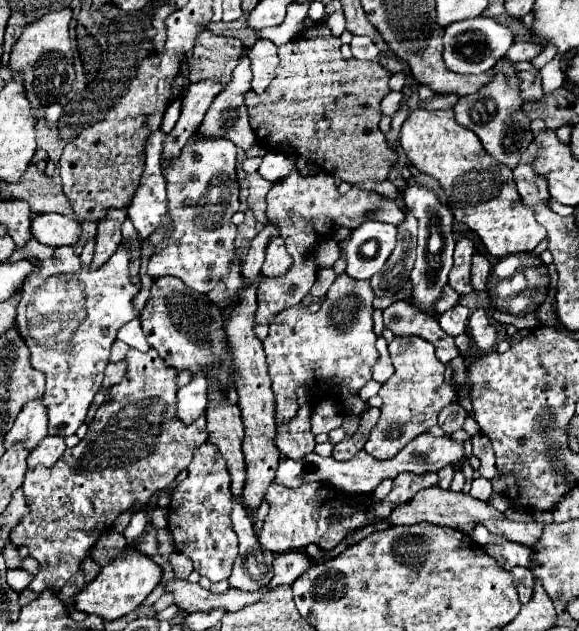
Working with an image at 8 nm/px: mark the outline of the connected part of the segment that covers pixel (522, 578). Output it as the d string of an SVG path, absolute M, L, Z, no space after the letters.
M513 568L511 570L513 578L515 578L515 588L517 588L517 594L519 594L519 602L521 604L527 604L531 594L533 594L533 574L529 568Z

